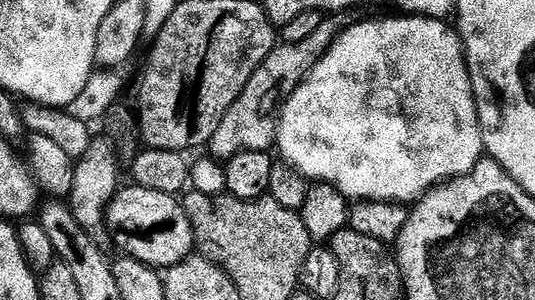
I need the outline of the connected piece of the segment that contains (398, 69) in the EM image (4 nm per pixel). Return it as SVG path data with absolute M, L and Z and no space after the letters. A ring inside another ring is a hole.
M399 16L400 18L376 18L373 22L349 25L336 38L336 42L318 60L318 64L304 77L304 83L294 91L284 103L278 115L276 140L279 157L289 162L293 171L300 171L305 178L320 184L336 186L350 200L365 202L415 203L429 190L453 179L470 173L485 157L484 130L480 126L480 113L476 107L476 93L472 91L472 76L468 73L468 59L459 33L448 27L447 21L419 16Z

